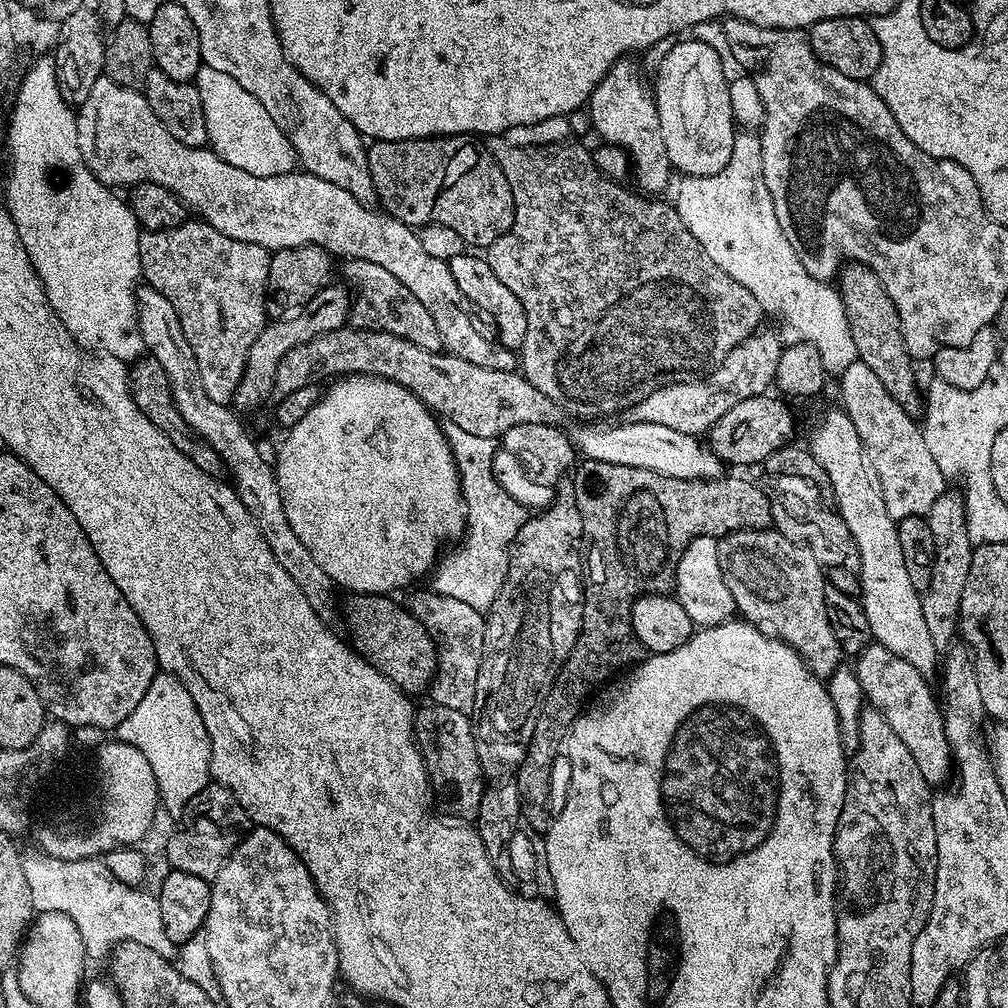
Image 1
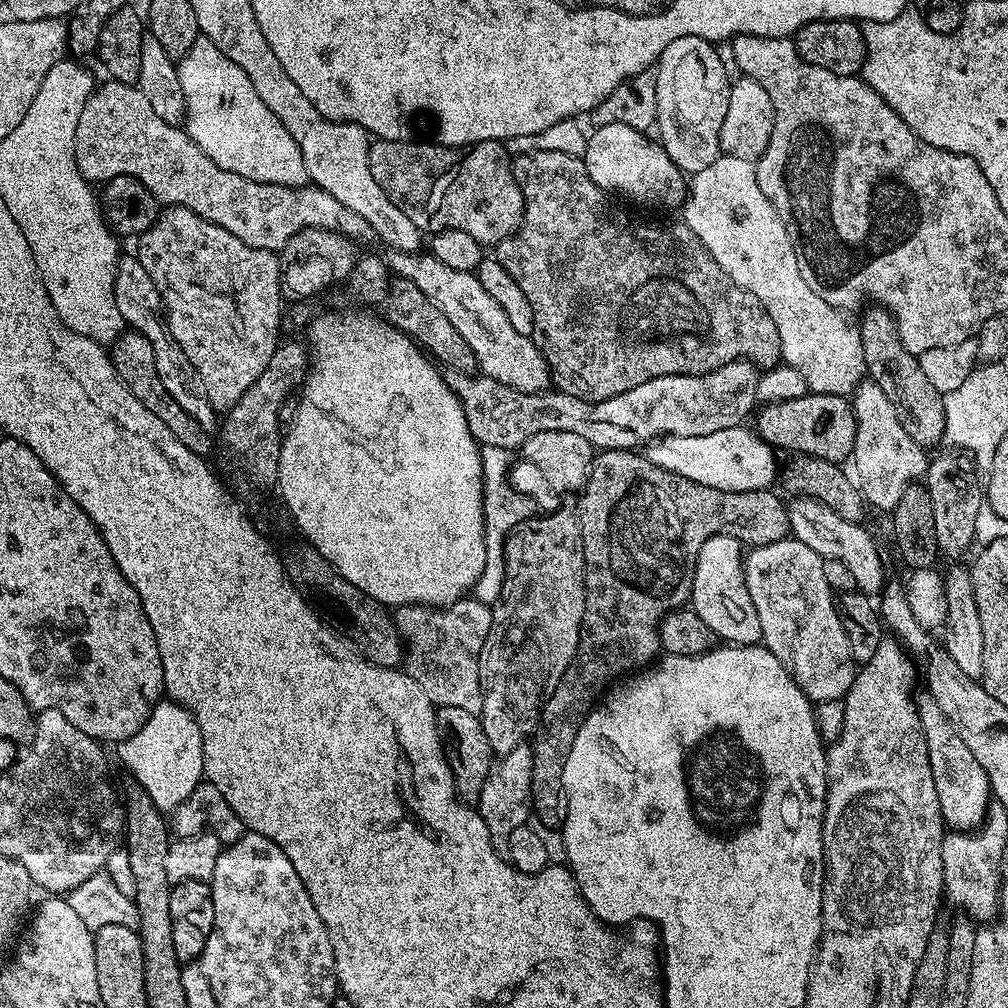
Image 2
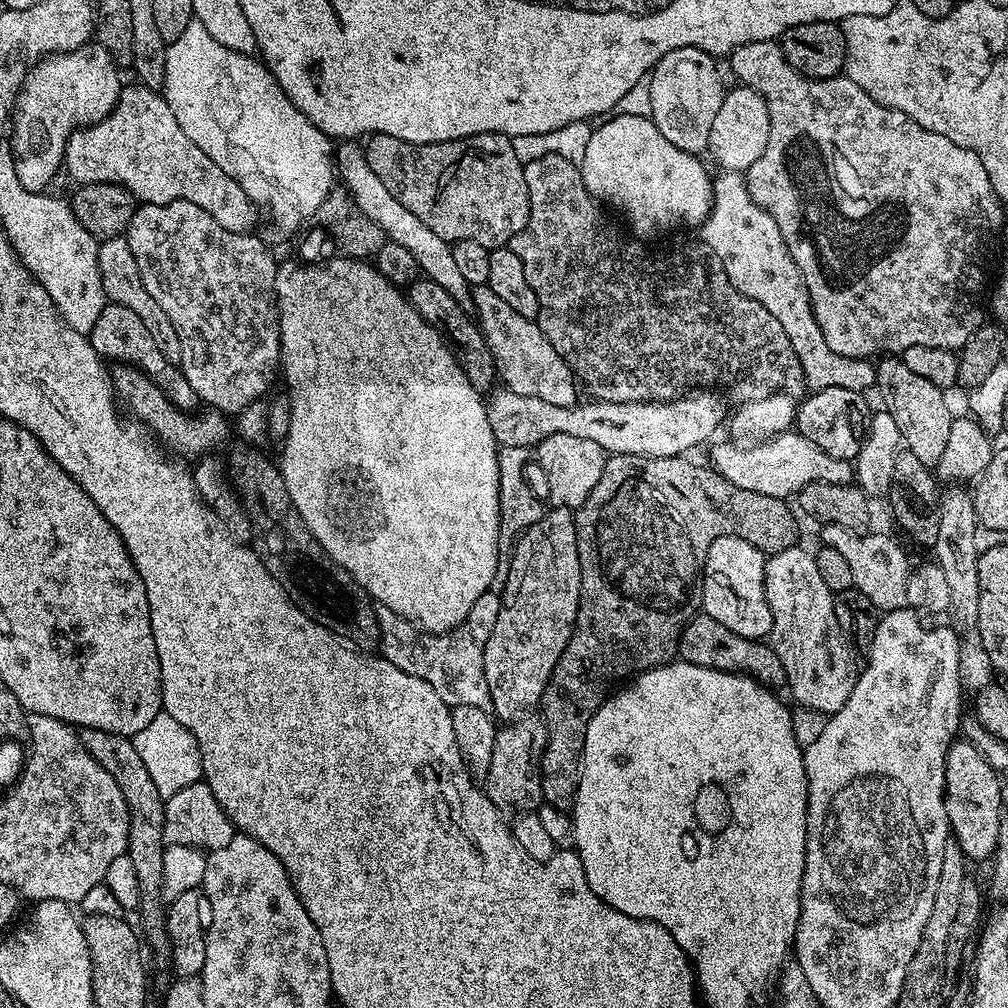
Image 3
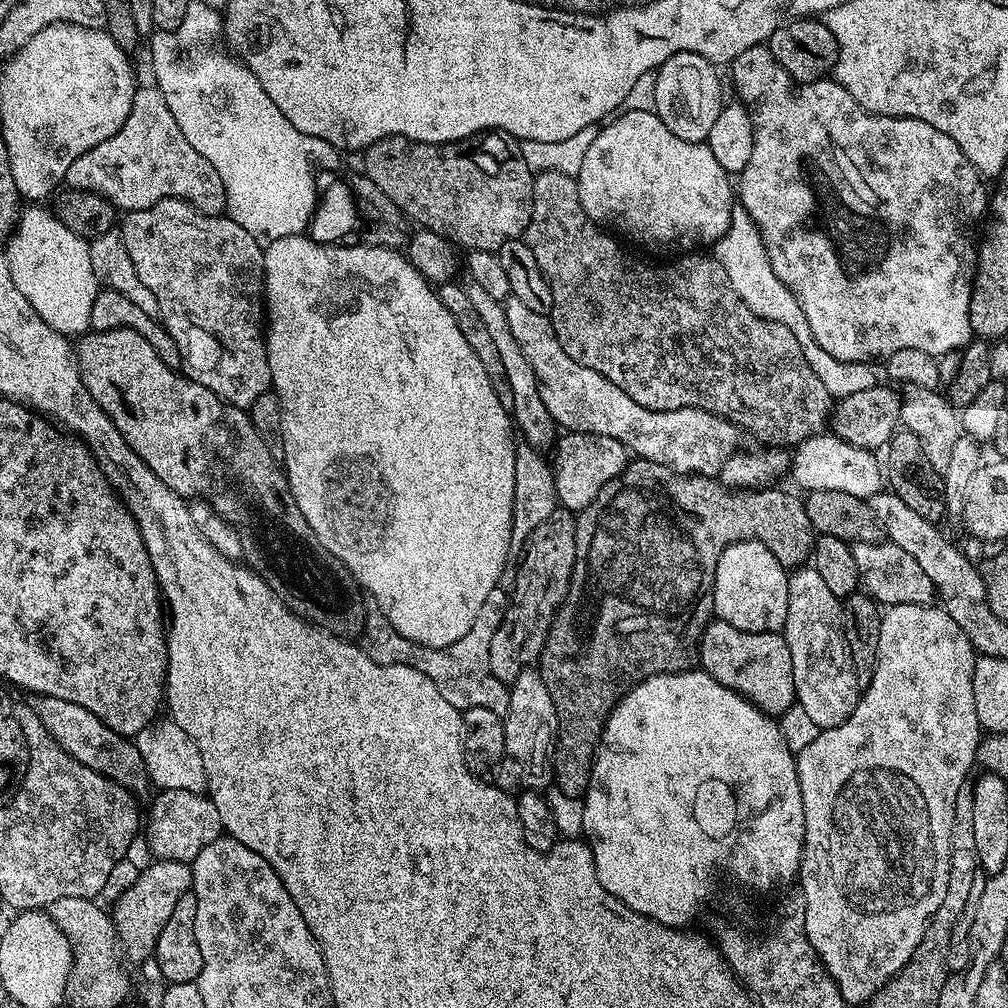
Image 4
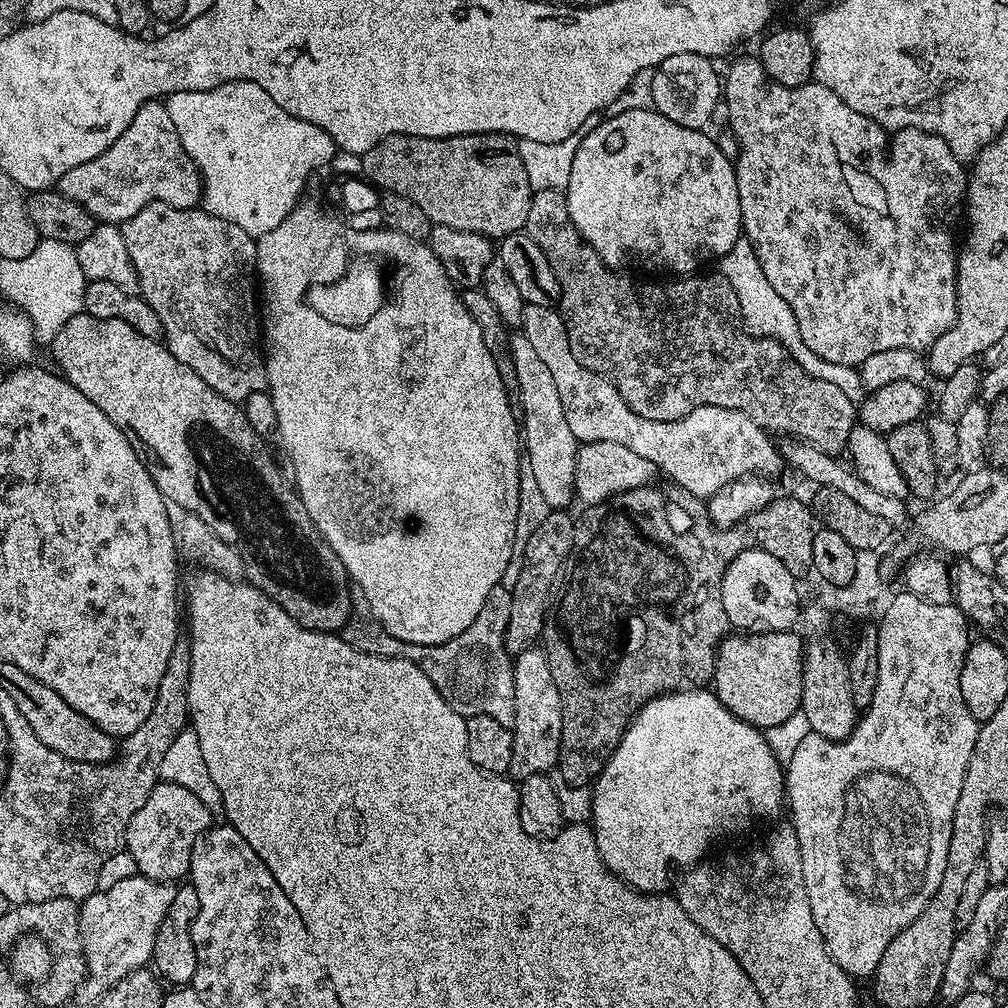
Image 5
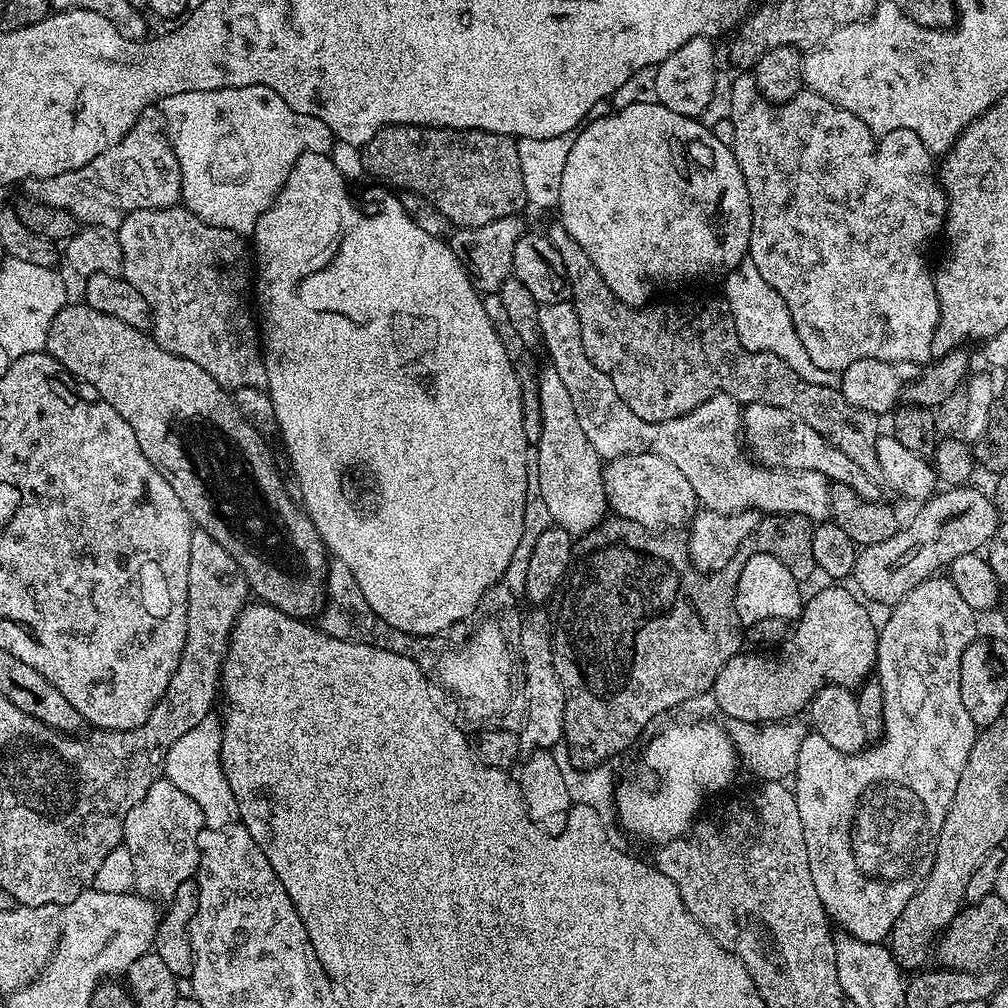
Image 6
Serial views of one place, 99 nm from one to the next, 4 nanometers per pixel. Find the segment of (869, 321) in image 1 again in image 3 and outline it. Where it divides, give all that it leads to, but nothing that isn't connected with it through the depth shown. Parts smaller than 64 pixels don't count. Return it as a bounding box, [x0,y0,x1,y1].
[875,354,954,465]

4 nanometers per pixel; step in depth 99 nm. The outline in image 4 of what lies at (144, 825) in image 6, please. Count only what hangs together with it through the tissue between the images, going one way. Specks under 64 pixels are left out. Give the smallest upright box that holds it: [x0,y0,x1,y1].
[146,790,224,864]

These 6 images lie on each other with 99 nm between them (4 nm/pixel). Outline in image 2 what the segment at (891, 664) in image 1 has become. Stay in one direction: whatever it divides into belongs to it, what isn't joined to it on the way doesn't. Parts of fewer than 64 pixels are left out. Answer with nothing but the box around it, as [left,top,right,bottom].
[916,694,993,832]

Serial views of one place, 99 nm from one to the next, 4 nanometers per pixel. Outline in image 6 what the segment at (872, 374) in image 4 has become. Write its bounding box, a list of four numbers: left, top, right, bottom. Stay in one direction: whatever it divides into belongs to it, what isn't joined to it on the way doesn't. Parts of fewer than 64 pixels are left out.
[722,258,837,385]

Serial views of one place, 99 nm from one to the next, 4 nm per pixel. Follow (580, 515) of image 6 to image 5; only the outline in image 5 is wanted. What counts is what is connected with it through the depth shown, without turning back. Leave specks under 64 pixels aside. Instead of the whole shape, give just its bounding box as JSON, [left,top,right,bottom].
[510,334,578,510]

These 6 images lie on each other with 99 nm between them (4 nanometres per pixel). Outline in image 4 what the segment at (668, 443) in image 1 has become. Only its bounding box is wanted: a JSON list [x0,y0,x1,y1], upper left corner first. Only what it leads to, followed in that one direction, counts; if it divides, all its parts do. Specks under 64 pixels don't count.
[790,434,886,501]

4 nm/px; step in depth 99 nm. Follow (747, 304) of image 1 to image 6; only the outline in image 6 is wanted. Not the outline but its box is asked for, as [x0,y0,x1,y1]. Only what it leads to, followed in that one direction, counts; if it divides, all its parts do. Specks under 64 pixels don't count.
[546,223,882,473]

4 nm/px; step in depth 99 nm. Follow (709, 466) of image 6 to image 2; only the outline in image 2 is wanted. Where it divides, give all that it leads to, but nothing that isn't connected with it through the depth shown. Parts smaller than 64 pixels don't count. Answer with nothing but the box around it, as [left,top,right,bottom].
[386,251,549,392]

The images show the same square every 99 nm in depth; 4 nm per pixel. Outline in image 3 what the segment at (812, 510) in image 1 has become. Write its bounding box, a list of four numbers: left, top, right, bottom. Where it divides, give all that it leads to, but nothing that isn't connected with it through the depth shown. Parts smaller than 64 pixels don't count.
[819,524,912,613]

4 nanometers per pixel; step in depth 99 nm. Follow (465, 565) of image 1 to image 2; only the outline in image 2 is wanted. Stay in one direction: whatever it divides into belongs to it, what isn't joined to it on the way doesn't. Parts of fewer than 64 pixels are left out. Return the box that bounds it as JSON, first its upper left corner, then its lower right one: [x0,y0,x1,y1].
[474,446,537,606]

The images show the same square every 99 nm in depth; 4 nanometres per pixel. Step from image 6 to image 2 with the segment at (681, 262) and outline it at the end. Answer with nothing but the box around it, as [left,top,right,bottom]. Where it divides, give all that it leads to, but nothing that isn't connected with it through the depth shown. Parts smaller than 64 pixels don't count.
[583,124,686,205]

